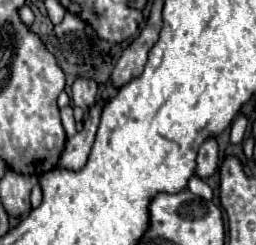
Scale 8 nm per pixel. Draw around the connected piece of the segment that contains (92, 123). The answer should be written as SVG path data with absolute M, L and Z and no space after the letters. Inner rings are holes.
M100 100L92 110L90 110L90 118L86 118L84 122L84 132L82 134L74 134L68 142L66 142L66 148L60 156L60 168L66 168L66 170L80 170L86 160L88 160L88 154L90 154L90 148L94 144L94 136L96 136L96 130L98 130L98 122L100 122L100 112L102 112L102 106L104 102Z

